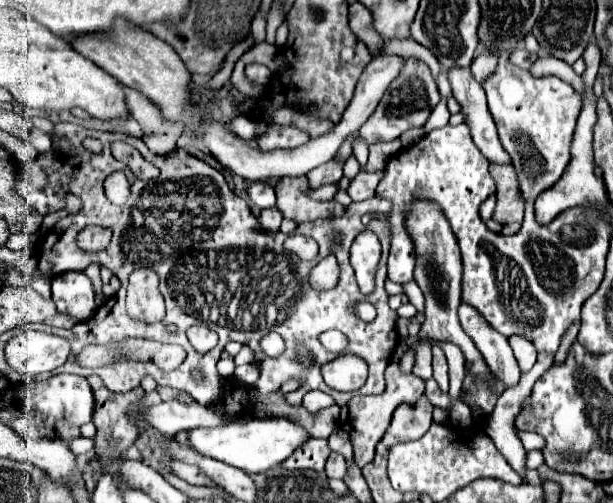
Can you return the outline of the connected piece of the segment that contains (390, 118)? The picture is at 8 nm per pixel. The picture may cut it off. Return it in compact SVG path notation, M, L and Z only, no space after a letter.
M409 60L403 66L403 72L397 76L397 80L393 80L391 88L385 92L383 100L379 102L379 106L375 108L375 112L367 118L367 122L361 126L359 136L367 142L367 144L375 144L375 142L387 142L387 140L395 140L399 138L405 130L409 128L419 128L427 122L429 114L433 112L433 108L439 104L439 90L437 84L429 72L429 66L419 62L419 60Z

